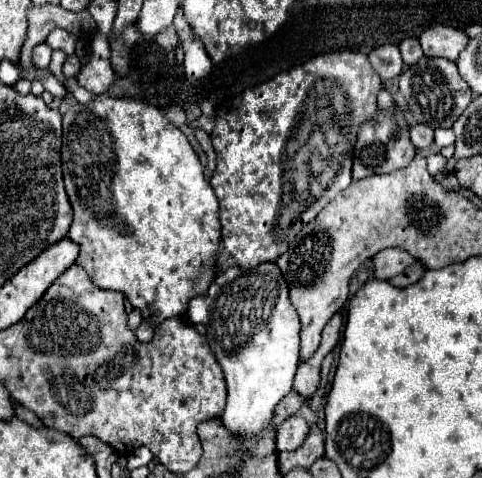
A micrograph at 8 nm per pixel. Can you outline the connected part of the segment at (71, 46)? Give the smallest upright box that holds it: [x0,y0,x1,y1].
[45,29,77,55]

